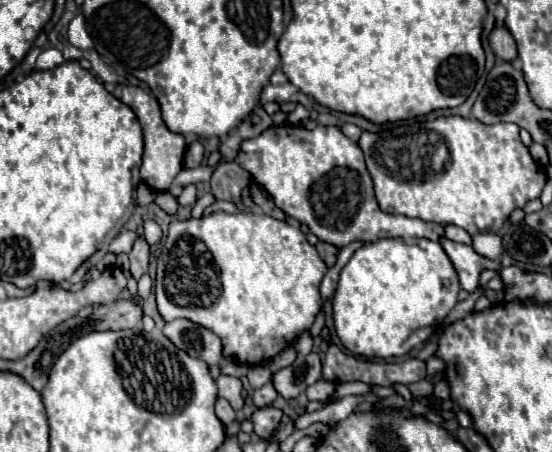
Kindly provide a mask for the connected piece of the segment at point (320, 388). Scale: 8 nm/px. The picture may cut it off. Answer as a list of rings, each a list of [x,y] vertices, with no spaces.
[[[318,380],[316,384],[312,384],[306,390],[306,396],[308,396],[308,400],[326,400],[334,394],[334,390],[336,390],[336,384],[332,384],[328,380]]]

